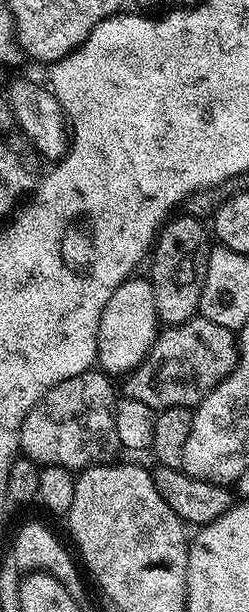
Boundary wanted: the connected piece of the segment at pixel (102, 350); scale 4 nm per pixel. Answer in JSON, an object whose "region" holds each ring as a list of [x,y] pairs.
{"region":[[[130,276],[119,287],[115,287],[115,295],[107,299],[99,319],[96,364],[100,372],[106,375],[128,375],[137,369],[139,363],[143,363],[147,351],[151,351],[153,340],[159,332],[153,288],[144,276],[137,276]]]}

